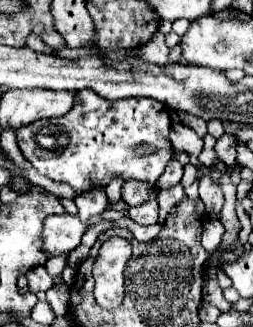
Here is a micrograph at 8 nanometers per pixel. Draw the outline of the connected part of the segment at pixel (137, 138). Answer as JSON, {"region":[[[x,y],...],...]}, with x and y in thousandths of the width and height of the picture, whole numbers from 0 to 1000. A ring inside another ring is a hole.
{"region":[[[308,278],[292,291],[292,327],[221,364],[166,364],[150,376],[126,376],[119,388],[87,388],[63,401],[71,419],[71,450],[95,468],[95,480],[182,541],[213,554],[245,554],[285,566],[300,584],[364,584],[379,572],[419,572],[458,535],[482,535],[490,547],[561,547],[585,560],[617,560],[625,541],[640,535],[656,498],[680,480],[672,468],[672,339],[656,333],[648,315],[625,315],[617,303],[585,297],[514,297],[514,303],[458,303],[458,309],[419,309],[387,297],[372,278]],[[553,437],[609,443],[625,456],[617,474],[601,480],[545,480],[530,468],[530,450]]]}

